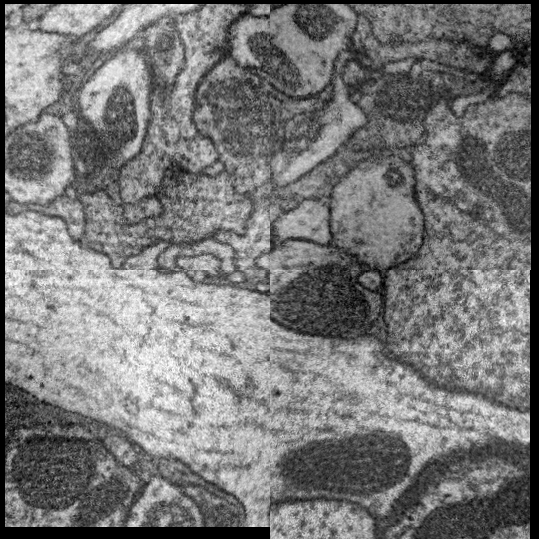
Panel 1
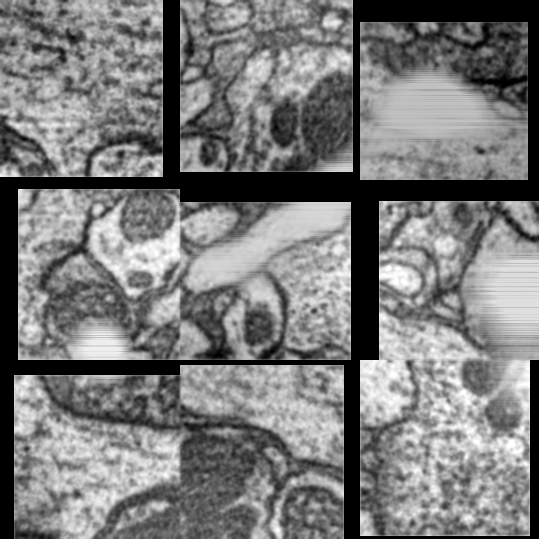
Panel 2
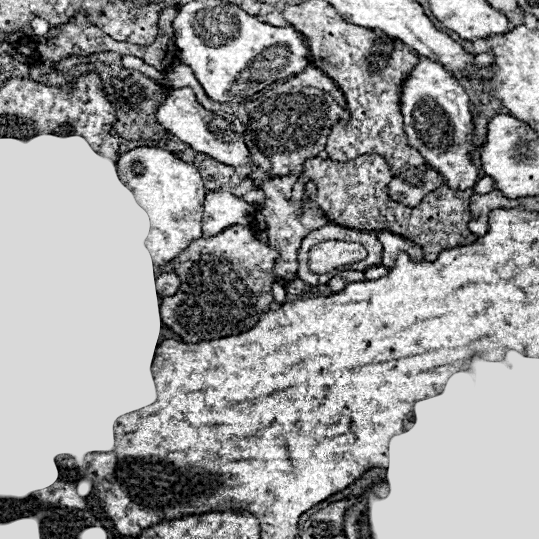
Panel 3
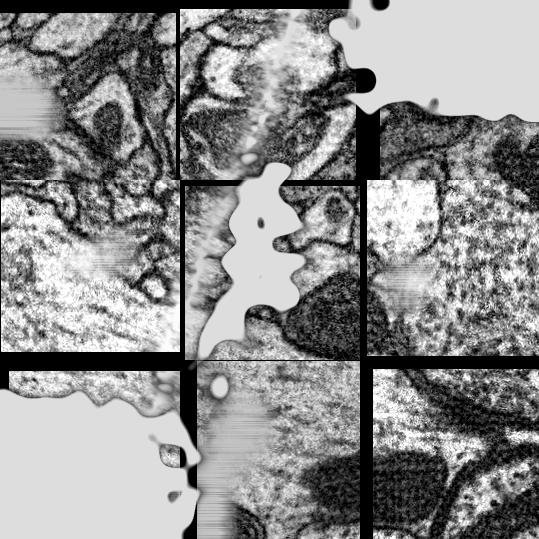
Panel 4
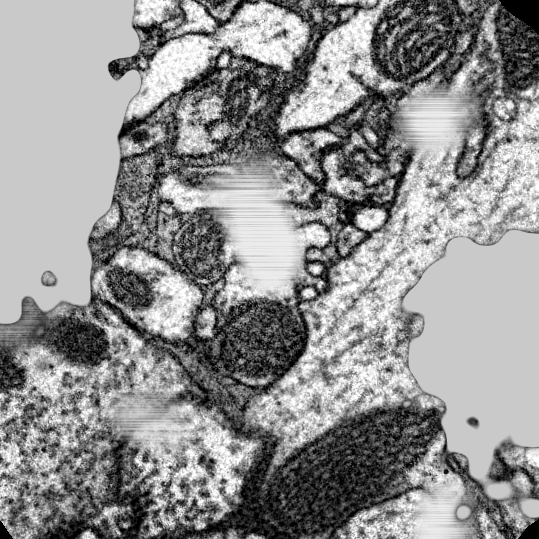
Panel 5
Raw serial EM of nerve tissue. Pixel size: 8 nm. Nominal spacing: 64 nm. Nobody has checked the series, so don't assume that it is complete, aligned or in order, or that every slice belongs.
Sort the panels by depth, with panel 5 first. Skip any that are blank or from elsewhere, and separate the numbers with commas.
5, 4, 1, 3, 2

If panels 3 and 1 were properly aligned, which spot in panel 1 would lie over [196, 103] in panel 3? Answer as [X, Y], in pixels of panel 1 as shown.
[334, 103]

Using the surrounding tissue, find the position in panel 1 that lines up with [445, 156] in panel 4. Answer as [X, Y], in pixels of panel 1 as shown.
[410, 160]

